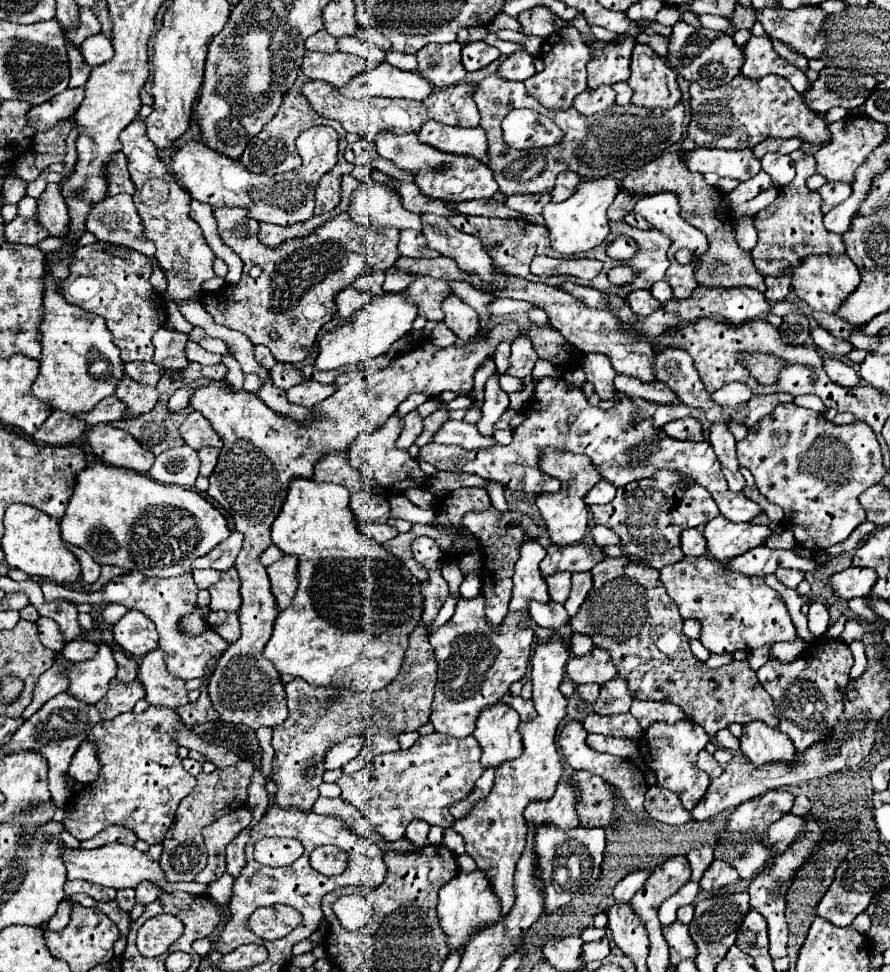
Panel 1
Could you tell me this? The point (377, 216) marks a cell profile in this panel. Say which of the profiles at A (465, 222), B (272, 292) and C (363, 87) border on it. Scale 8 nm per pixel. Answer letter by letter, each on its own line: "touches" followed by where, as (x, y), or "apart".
A: apart
B: touches (375, 226)
C: apart

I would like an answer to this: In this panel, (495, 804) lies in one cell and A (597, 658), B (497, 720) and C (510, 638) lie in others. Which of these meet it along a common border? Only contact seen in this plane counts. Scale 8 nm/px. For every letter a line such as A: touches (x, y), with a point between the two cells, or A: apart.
A: touches (566, 665)
B: touches (522, 744)
C: touches (533, 655)

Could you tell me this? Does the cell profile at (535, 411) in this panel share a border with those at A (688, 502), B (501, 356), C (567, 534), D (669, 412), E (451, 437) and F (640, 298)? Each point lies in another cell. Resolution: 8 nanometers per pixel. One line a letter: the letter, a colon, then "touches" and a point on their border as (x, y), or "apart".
A: touches (651, 475)
B: apart
C: touches (555, 477)
D: touches (655, 426)
E: touches (462, 446)
F: apart

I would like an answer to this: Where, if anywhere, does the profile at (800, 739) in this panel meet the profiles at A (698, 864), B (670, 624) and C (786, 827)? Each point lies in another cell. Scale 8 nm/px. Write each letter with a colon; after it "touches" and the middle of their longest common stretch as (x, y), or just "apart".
A: apart
B: touches (770, 697)
C: apart

